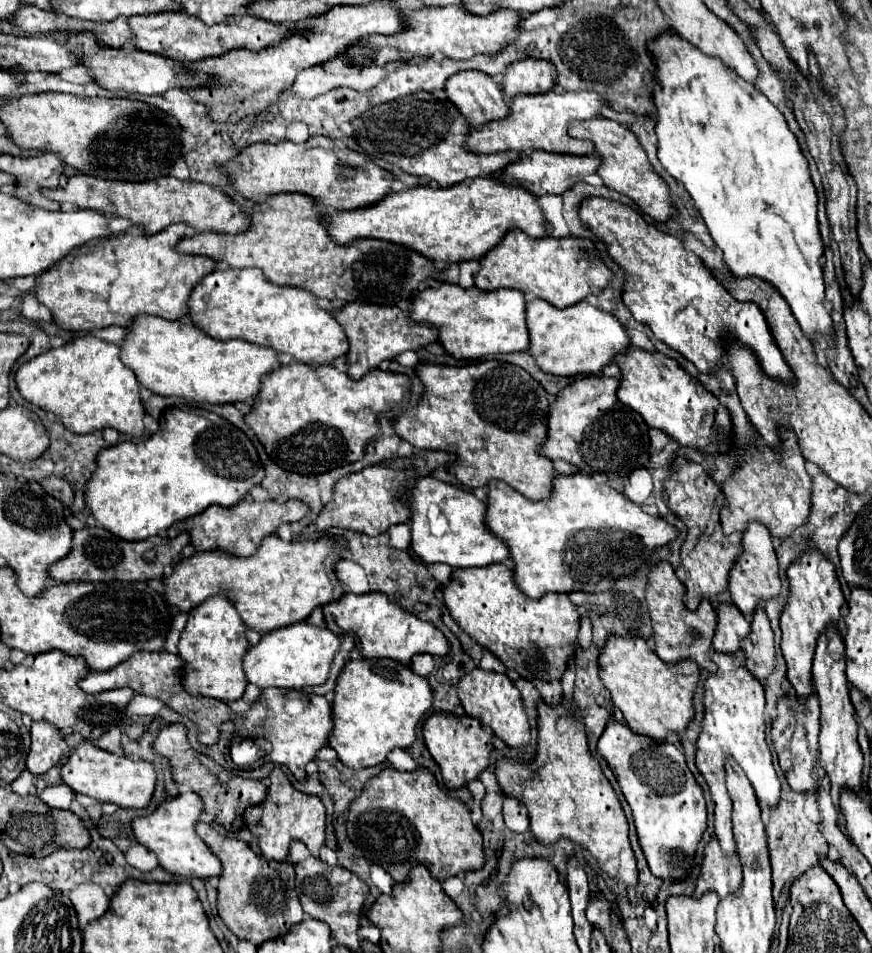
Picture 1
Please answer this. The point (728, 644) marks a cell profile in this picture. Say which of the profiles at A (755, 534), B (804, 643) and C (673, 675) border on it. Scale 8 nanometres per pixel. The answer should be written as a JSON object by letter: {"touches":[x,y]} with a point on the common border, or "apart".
{"A":{"touches":[740,610]},"B":"apart","C":"apart"}

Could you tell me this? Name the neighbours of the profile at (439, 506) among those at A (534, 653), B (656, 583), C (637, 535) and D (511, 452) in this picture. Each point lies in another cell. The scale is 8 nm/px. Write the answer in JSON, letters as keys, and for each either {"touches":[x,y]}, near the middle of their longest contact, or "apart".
{"A":{"touches":[481,566]},"B":"apart","C":{"touches":[494,534]},"D":{"touches":[463,486]}}

